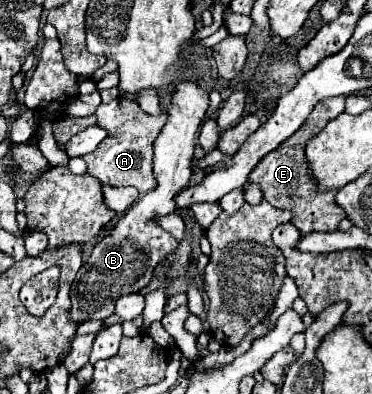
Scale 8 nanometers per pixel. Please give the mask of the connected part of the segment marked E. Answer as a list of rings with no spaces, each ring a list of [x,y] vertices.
[[[331,97],[319,101],[311,111],[311,115],[307,117],[307,121],[303,123],[303,127],[299,127],[299,131],[295,131],[295,135],[285,139],[275,151],[267,153],[249,175],[249,181],[261,187],[265,201],[269,201],[277,209],[293,211],[291,223],[299,231],[303,231],[303,235],[313,231],[335,231],[339,223],[345,219],[343,207],[335,203],[335,195],[339,189],[315,191],[315,183],[311,183],[311,171],[307,171],[307,155],[305,155],[307,141],[315,137],[315,133],[319,133],[331,119],[335,119],[343,111],[345,111],[345,97]]]

